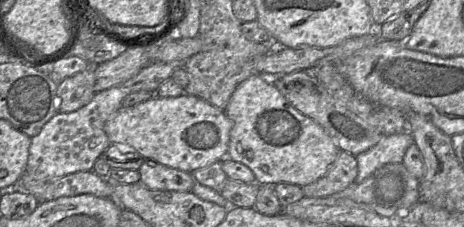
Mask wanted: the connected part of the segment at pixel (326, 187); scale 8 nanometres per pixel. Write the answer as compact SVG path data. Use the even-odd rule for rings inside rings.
M339 151L335 161L326 174L317 181L301 187L306 198L324 198L332 196L350 186L358 173L356 157Z

